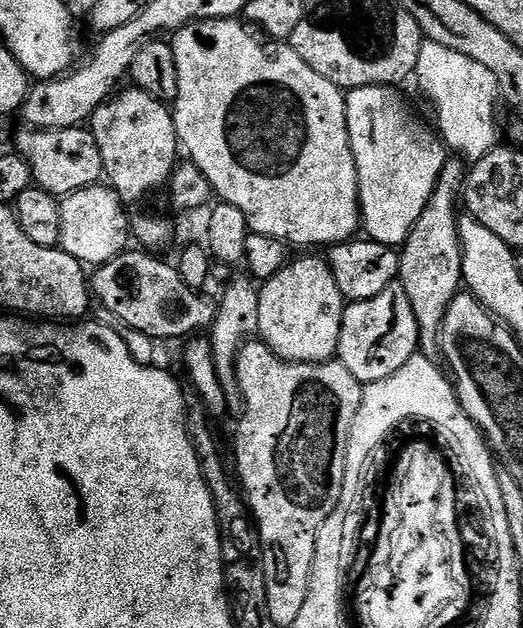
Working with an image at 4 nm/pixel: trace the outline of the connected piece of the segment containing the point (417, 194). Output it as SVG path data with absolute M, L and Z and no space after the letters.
M368 85L348 90L345 98L349 146L353 148L357 164L357 198L361 201L363 233L368 240L394 247L404 245L407 235L411 235L411 227L415 227L419 215L423 215L423 207L427 207L437 189L437 180L447 160L446 146L439 140L438 134L434 130L433 134L409 110L408 103L397 91L388 85Z

